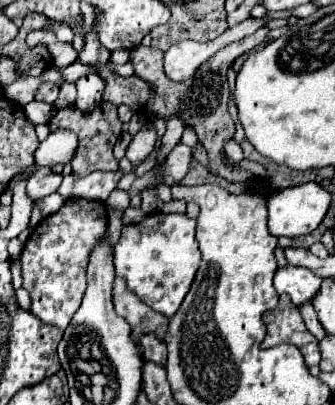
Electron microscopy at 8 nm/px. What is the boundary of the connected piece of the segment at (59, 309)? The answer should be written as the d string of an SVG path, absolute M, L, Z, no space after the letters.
M67 198L51 216L43 218L33 230L21 252L23 288L31 296L31 312L45 324L65 330L77 312L85 290L85 266L93 240L107 228L107 208L97 200Z

